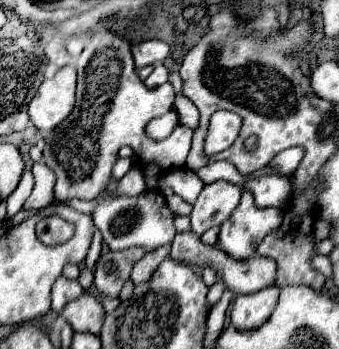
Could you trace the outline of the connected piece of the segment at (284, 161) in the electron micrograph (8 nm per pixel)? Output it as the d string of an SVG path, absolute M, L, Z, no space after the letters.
M295 146L295 148L283 150L279 156L275 156L277 160L275 160L275 162L271 162L271 166L277 166L281 174L291 176L291 174L297 170L297 166L299 166L299 162L301 162L301 158L303 158L303 156L305 156L303 148Z

